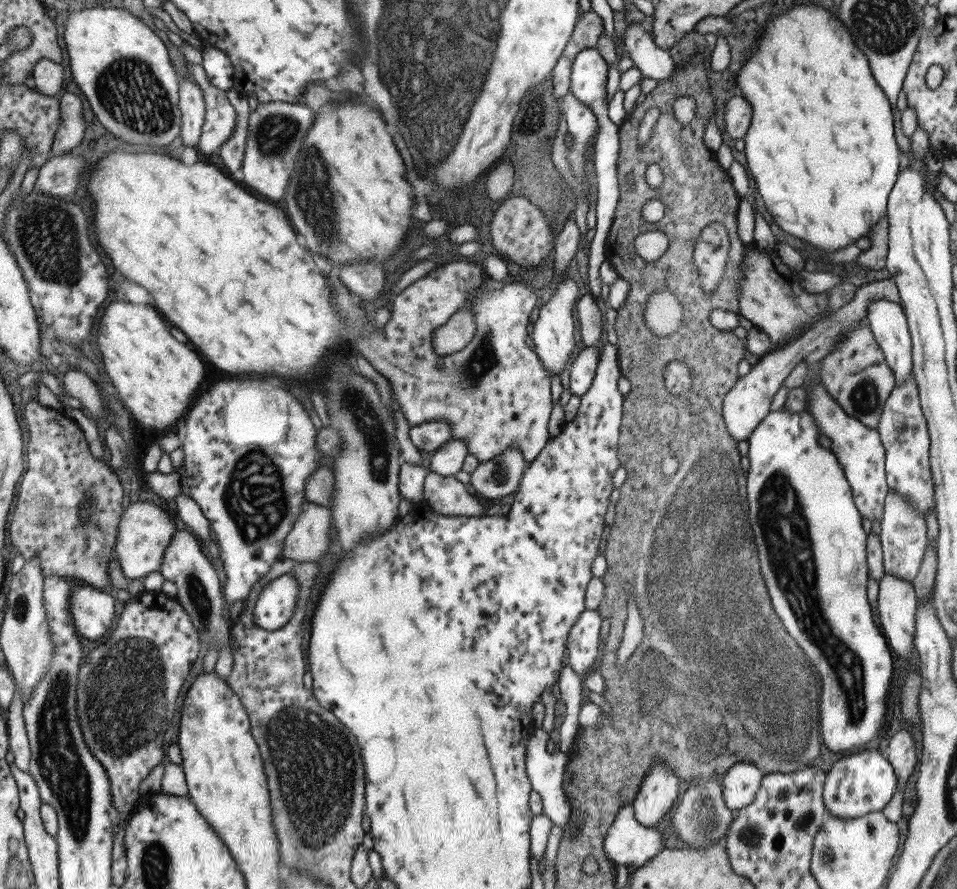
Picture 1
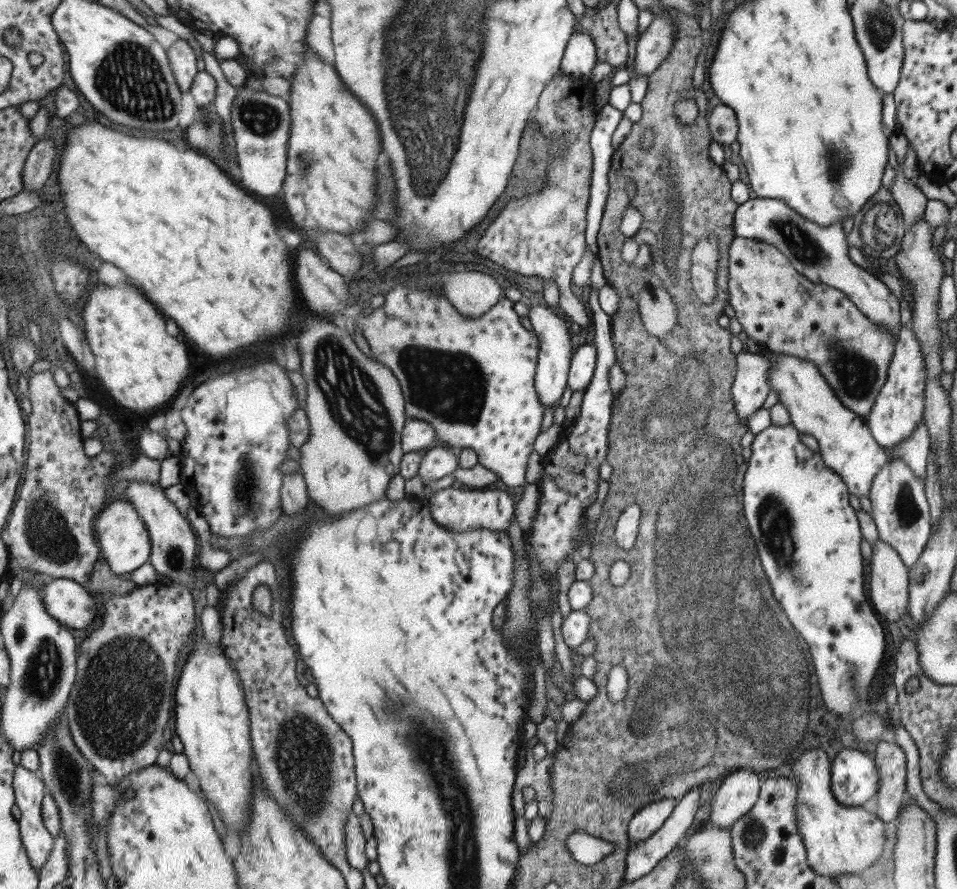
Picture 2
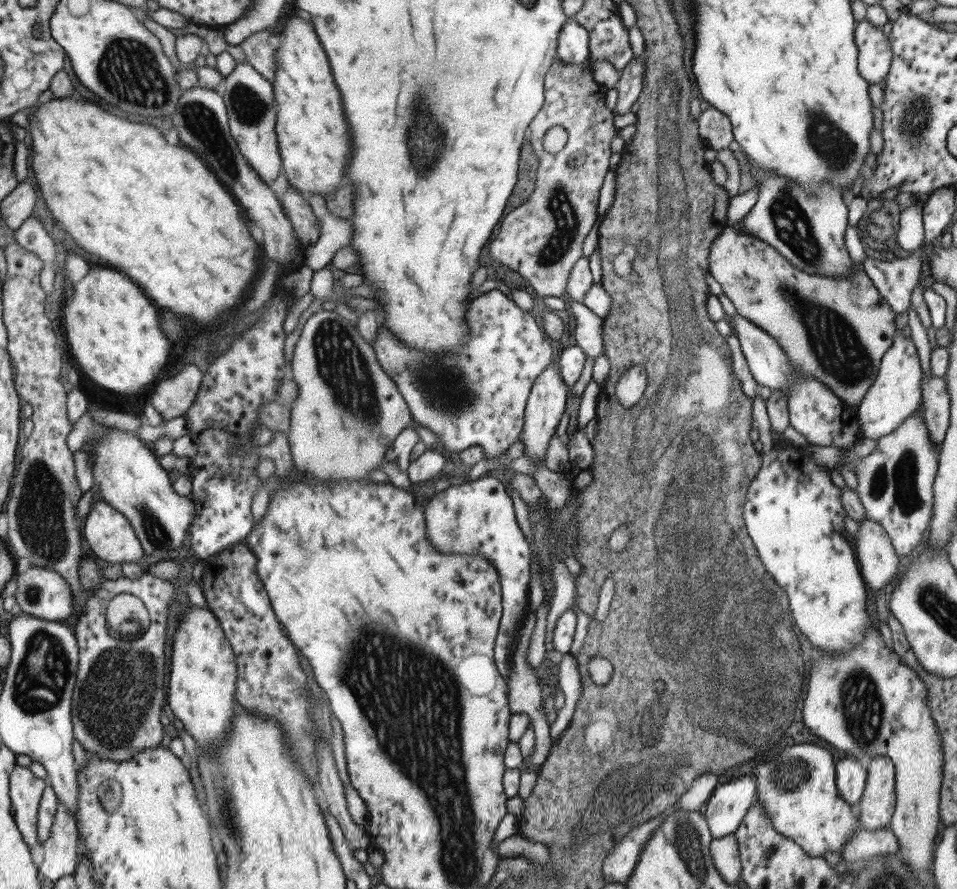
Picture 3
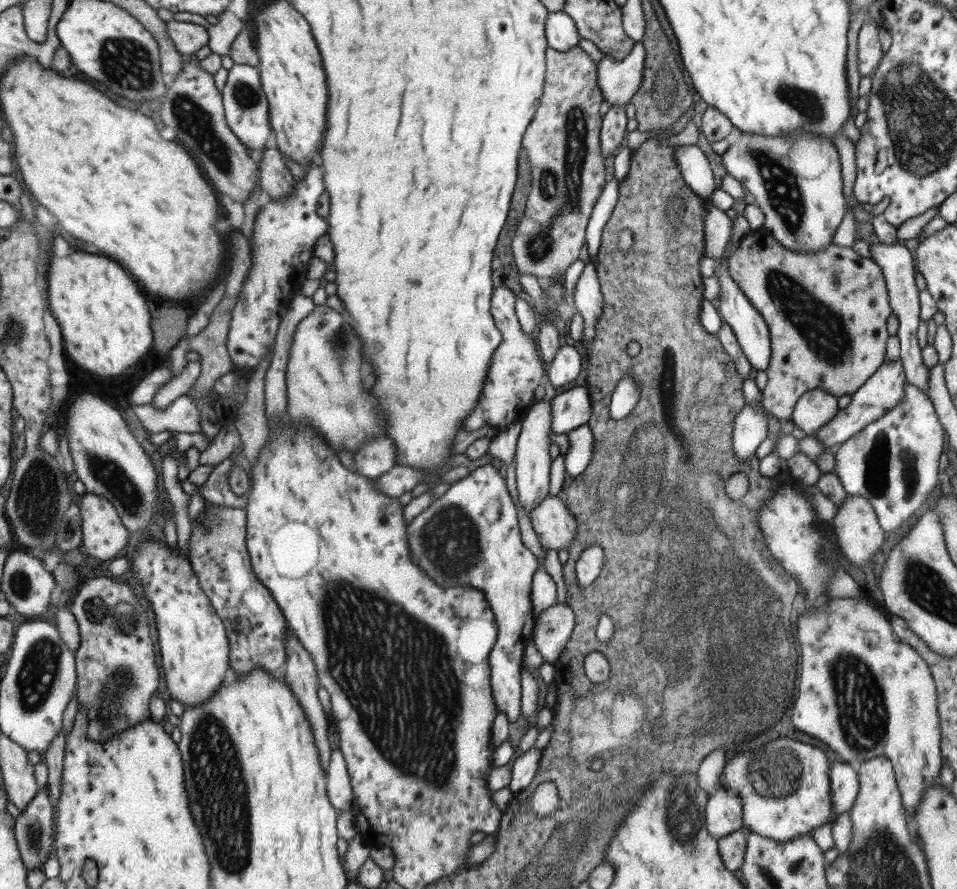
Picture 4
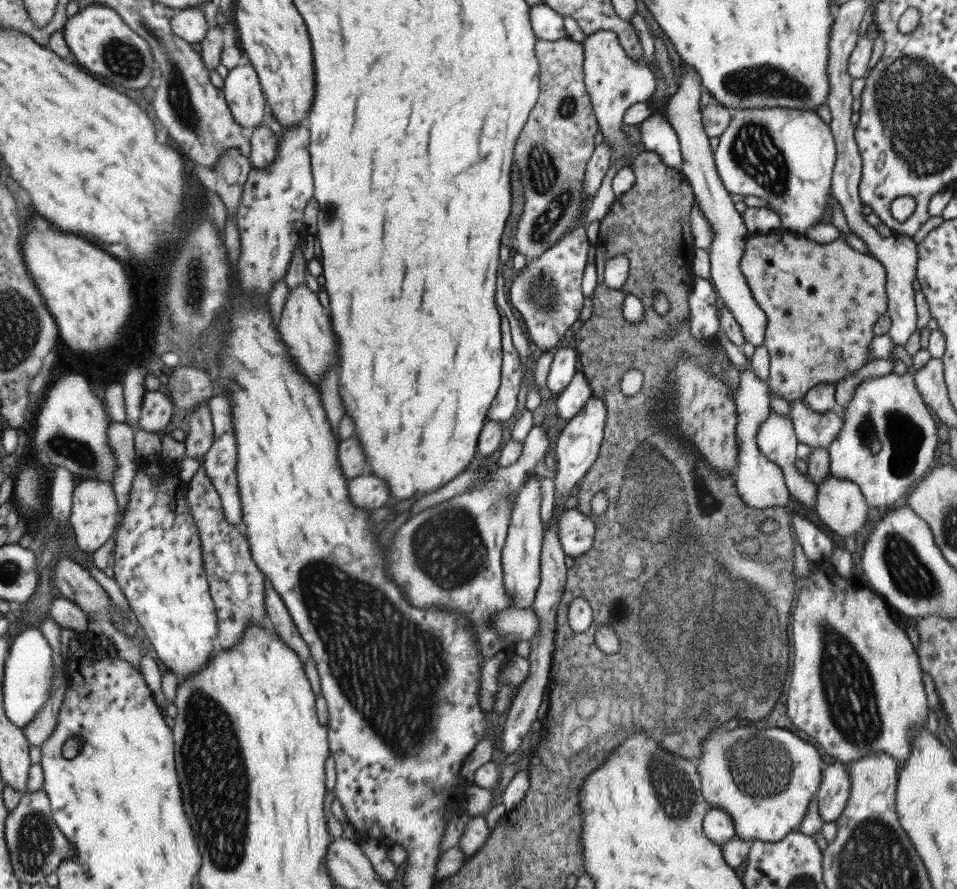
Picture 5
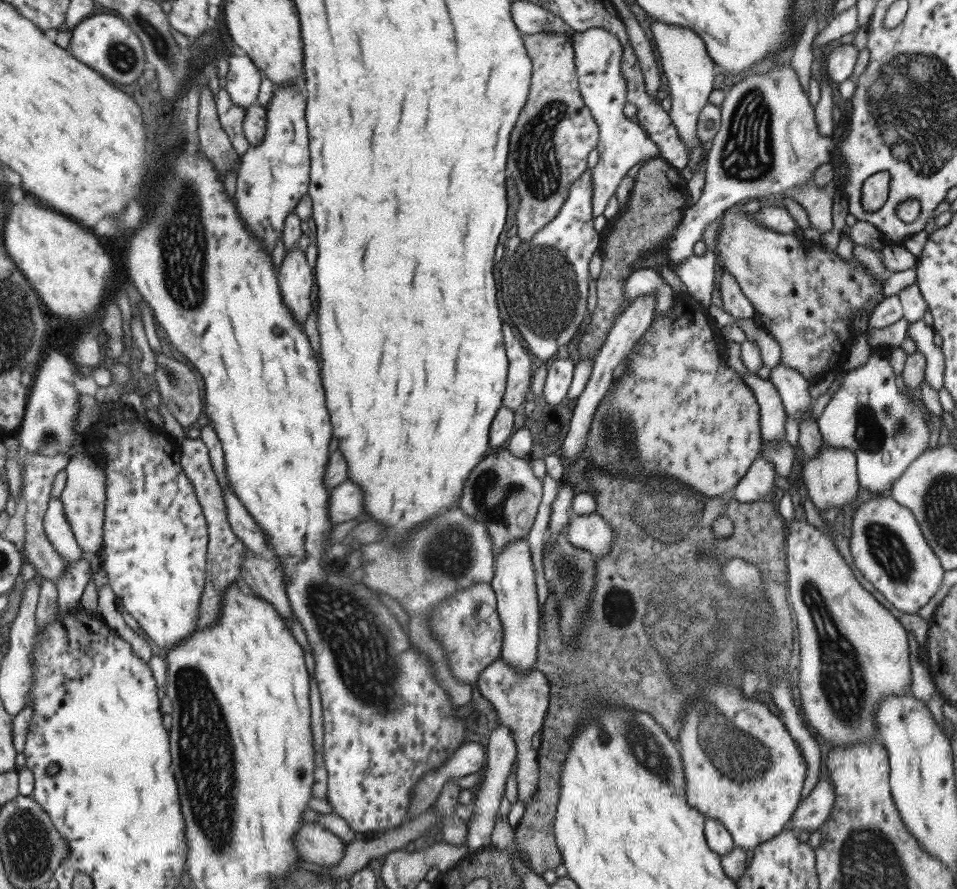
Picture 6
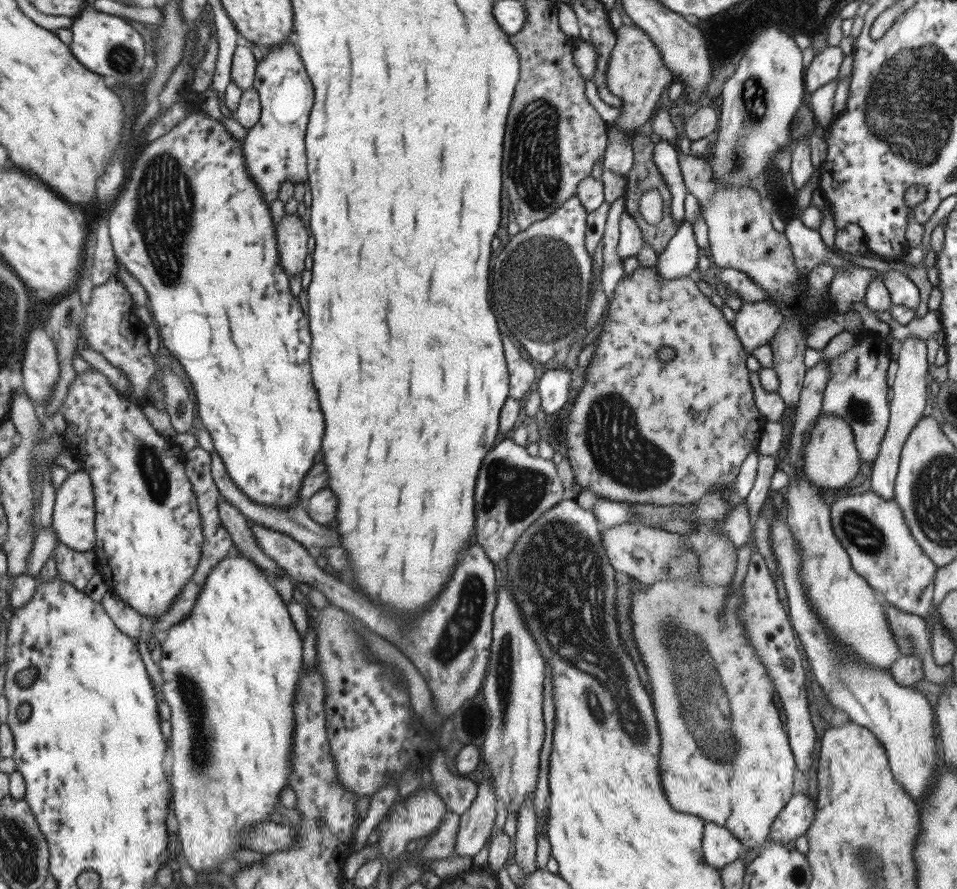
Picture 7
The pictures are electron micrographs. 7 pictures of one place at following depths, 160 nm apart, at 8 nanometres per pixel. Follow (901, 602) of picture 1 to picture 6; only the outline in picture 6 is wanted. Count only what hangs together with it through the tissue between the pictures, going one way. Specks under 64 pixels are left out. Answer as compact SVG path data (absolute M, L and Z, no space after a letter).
M821 445L819 450L803 464L801 480L807 491L806 496L819 512L824 513L829 508L835 508L841 514L842 508L851 504L859 490L856 475L856 456L849 449L834 449Z

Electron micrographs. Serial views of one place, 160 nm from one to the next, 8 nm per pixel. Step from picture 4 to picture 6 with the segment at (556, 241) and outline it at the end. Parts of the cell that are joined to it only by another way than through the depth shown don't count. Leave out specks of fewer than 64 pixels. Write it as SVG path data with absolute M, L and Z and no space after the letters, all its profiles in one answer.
M569 34L523 35L530 58L531 78L524 105L509 136L505 174L513 179L519 196L516 236L529 242L560 210L568 188L587 169L587 153L596 147L598 128L581 98Z

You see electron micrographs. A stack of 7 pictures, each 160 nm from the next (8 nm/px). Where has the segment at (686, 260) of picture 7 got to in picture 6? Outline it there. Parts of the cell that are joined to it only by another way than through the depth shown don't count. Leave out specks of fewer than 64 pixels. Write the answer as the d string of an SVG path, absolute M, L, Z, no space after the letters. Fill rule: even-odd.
M777 63L764 73L749 75L731 85L718 107L720 108L720 126L711 139L711 148L705 154L703 188L698 199L683 210L671 238L665 243L669 268L693 256L693 246L701 239L701 233L705 227L720 218L728 208L755 199L757 196L783 195L784 190L812 182L813 171L820 164L829 163L835 156L831 136L817 134L813 106L801 90L797 74L789 63ZM637 296L633 302L629 304L623 314L618 316L614 323L610 326L607 336L605 336L598 353L594 356L591 373L588 382L585 383L581 394L575 399L570 418L569 426L567 427L566 437L562 444L562 455L569 458L571 462L575 462L577 454L584 447L585 437L589 430L590 418L593 416L599 401L604 397L610 384L613 382L613 369L622 362L624 356L629 354L632 346L637 342L637 339L648 329L652 321L651 313L655 309L655 296Z

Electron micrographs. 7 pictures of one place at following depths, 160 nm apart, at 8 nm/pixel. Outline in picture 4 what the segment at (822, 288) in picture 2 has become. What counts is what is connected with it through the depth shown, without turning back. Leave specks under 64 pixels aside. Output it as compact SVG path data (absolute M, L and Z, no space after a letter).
M758 229L740 239L737 249L727 258L727 272L729 278L731 278L734 283L737 283L743 296L747 298L747 302L751 304L754 310L757 310L759 316L763 317L768 328L770 357L766 372L767 383L761 391L761 402L764 410L769 415L773 415L781 421L780 427L778 428L780 434L790 434L790 432L793 431L794 424L791 421L791 414L794 409L794 404L806 393L824 389L836 398L843 394L852 395L884 362L885 343L887 337L890 335L886 329L886 320L891 314L884 279L877 264L874 264L871 260L867 260L867 258L863 258L863 256L859 256L859 254L856 254L851 248L836 246L831 243L827 248L823 248L823 250L819 250L819 252L815 252L815 254L791 252L791 250L785 250L768 232Z

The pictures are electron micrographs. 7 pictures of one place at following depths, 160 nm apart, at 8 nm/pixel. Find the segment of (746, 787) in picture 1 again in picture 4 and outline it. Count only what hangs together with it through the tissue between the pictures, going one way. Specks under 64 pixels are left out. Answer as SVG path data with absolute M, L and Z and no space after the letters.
M718 788L709 794L704 810L707 832L718 839L742 830L741 803L735 791Z

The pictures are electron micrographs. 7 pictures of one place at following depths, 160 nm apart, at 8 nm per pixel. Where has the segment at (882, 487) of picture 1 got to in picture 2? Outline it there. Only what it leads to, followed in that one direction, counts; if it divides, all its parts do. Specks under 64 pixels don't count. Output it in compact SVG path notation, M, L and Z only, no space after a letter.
M765 347L758 352L769 355L771 359L768 385L770 390L779 394L777 402L787 409L789 423L799 433L812 436L817 441L823 464L840 475L849 494L857 498L868 496L875 473L889 459L873 440L865 419L839 402L812 362L793 355L773 353Z

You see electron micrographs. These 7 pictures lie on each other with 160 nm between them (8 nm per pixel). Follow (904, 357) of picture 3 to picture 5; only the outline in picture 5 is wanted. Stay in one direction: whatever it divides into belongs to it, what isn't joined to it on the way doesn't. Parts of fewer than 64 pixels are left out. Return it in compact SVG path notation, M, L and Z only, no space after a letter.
M803 397L790 400L788 404L788 416L790 416L797 442L810 447L827 448L842 425L839 409L818 413L808 407Z

